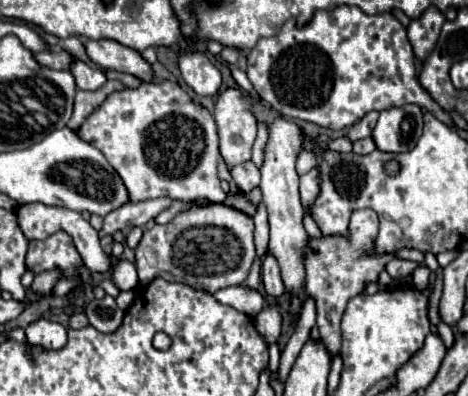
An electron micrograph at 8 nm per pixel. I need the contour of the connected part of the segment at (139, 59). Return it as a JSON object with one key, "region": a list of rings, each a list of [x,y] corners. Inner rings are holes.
{"region":[[[89,40],[85,48],[87,56],[105,70],[133,74],[143,82],[153,82],[155,78],[151,64],[137,50],[127,48],[115,40]]]}

